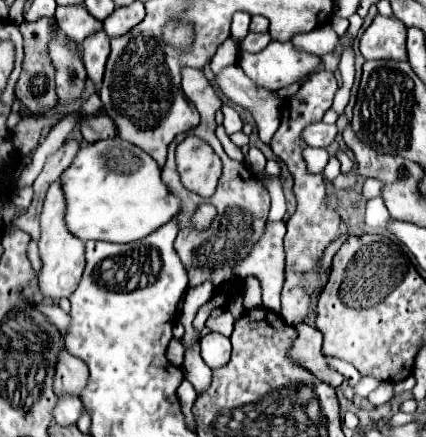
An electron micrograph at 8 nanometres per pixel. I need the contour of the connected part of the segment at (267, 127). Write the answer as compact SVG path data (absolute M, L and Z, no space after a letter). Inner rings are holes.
M238 65L226 67L216 77L216 81L218 81L220 91L230 101L234 101L236 105L242 105L244 109L252 113L260 139L264 143L270 143L274 131L280 125L280 103L282 101L278 101L278 93L262 89L260 85L254 85L254 81L250 81Z

